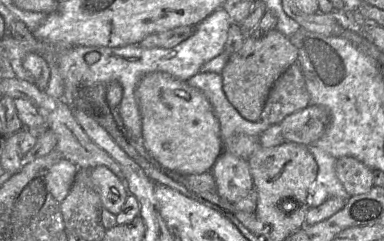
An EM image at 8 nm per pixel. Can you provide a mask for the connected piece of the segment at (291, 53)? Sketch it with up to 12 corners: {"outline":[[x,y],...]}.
{"outline":[[276,28],[221,72],[227,99],[259,121],[272,86],[297,59]]}

